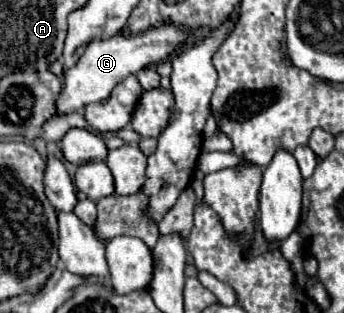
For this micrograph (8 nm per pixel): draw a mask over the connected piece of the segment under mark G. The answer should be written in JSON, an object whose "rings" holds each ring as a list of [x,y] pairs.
{"rings":[[[163,25],[163,27],[149,29],[147,33],[141,33],[135,37],[123,37],[121,33],[117,33],[115,37],[107,41],[93,41],[91,45],[87,45],[83,57],[71,69],[67,69],[63,77],[65,79],[63,89],[59,97],[55,99],[57,115],[69,115],[69,113],[81,111],[89,103],[107,99],[111,89],[119,81],[123,81],[127,75],[135,75],[143,67],[165,61],[173,53],[173,49],[177,49],[185,39],[187,39],[187,33],[181,31],[179,27]]]}

